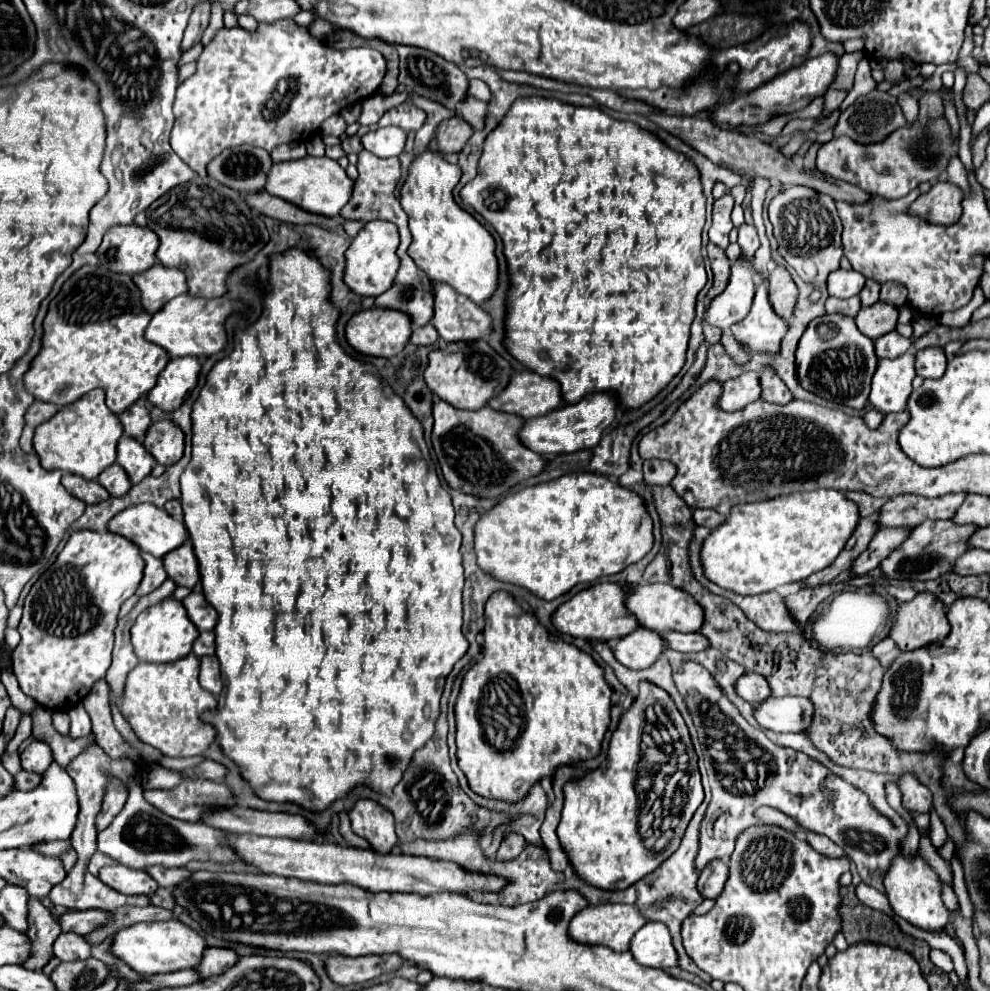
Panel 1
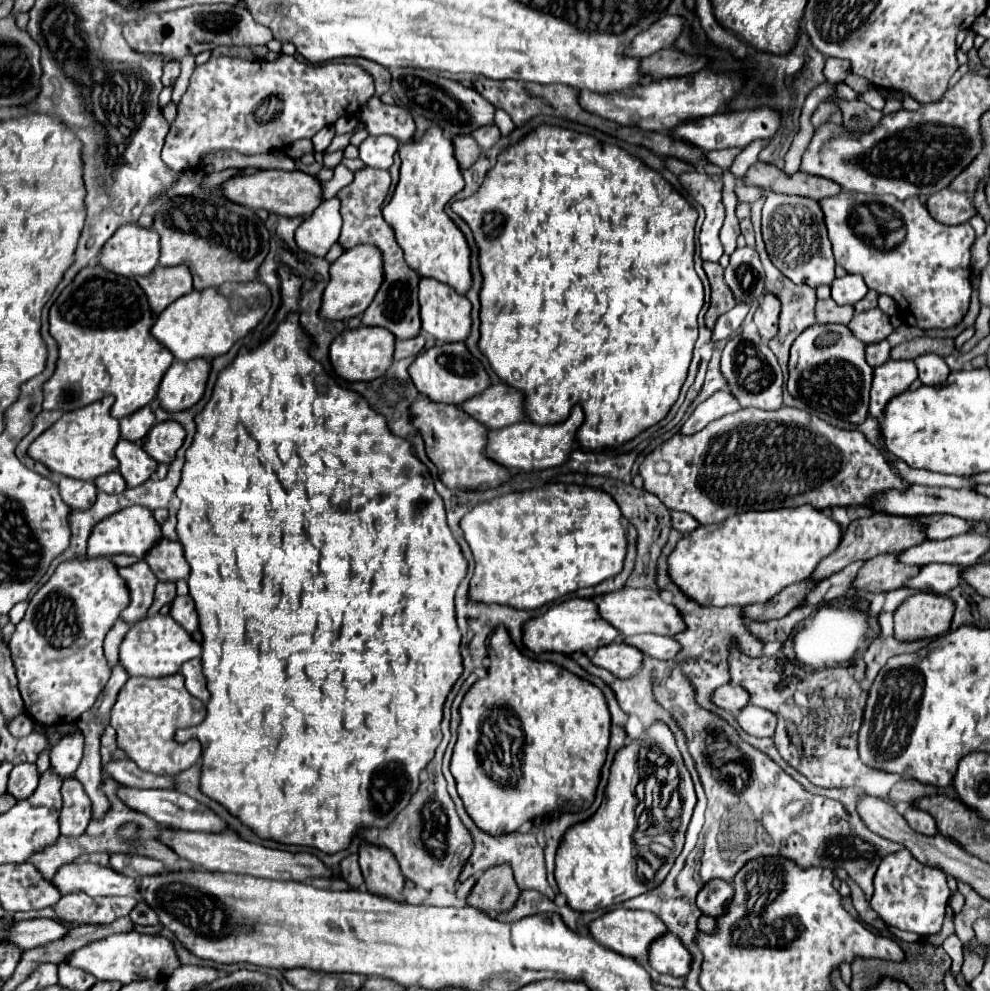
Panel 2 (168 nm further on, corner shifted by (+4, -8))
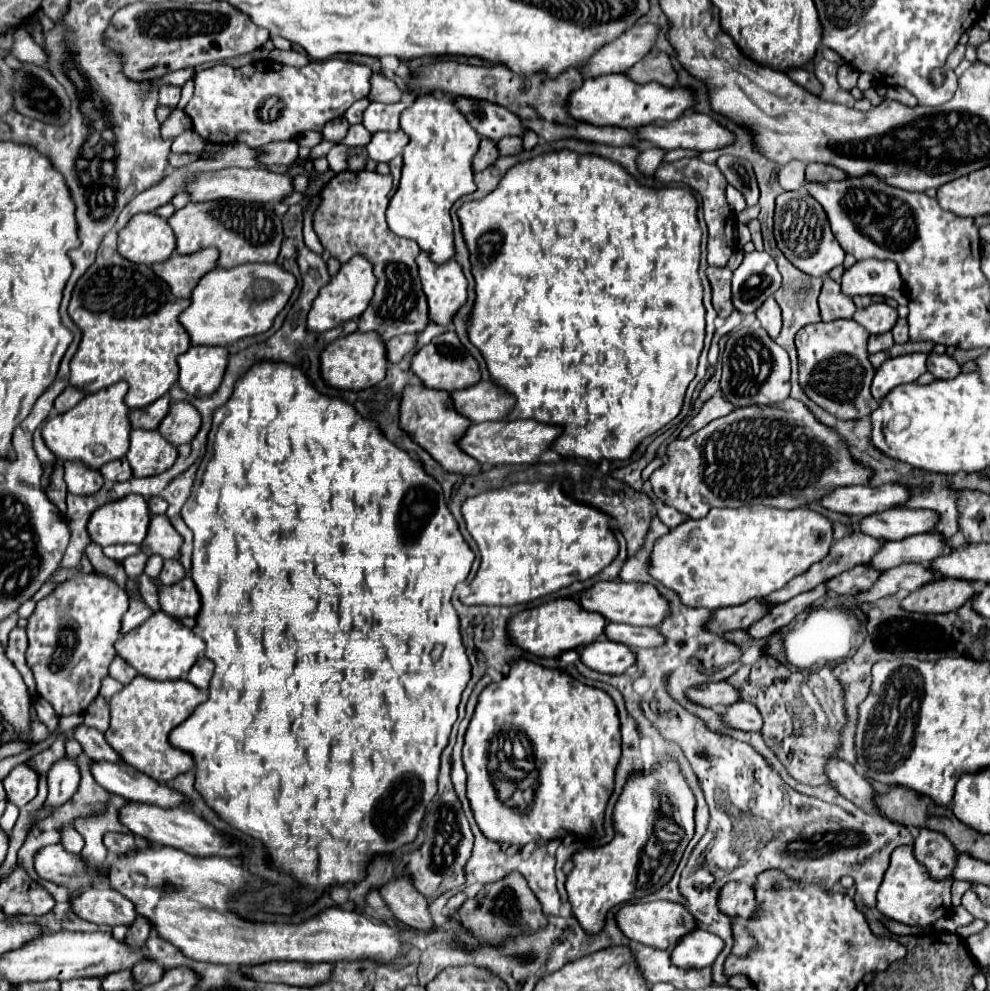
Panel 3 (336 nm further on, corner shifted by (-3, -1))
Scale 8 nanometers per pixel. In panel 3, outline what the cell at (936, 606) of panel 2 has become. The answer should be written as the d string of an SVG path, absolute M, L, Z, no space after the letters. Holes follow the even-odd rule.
M941 578L911 592L901 602L901 608L917 614L947 614L959 610L973 594L973 582Z

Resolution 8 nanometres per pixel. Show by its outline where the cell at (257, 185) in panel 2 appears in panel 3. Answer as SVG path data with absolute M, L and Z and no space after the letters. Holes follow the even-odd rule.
M225 168L217 170L211 174L201 174L197 180L189 182L185 190L191 194L193 202L207 202L207 200L221 200L221 198L231 198L231 200L245 200L245 202L283 202L289 194L295 192L293 188L293 178L287 174L279 172L269 172L265 168Z

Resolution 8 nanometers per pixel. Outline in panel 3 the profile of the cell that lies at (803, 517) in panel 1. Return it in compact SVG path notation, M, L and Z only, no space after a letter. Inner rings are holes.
M711 508L709 516L679 524L655 544L651 576L675 590L685 606L717 610L783 588L791 578L823 560L831 544L833 522L811 508Z

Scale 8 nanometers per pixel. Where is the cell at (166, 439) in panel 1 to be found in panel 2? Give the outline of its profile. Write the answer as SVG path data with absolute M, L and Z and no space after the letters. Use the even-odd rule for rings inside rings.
M164 421L164 423L156 423L148 431L148 435L142 439L142 447L158 463L172 463L176 457L176 451L184 443L184 437L186 437L186 431L180 423Z

